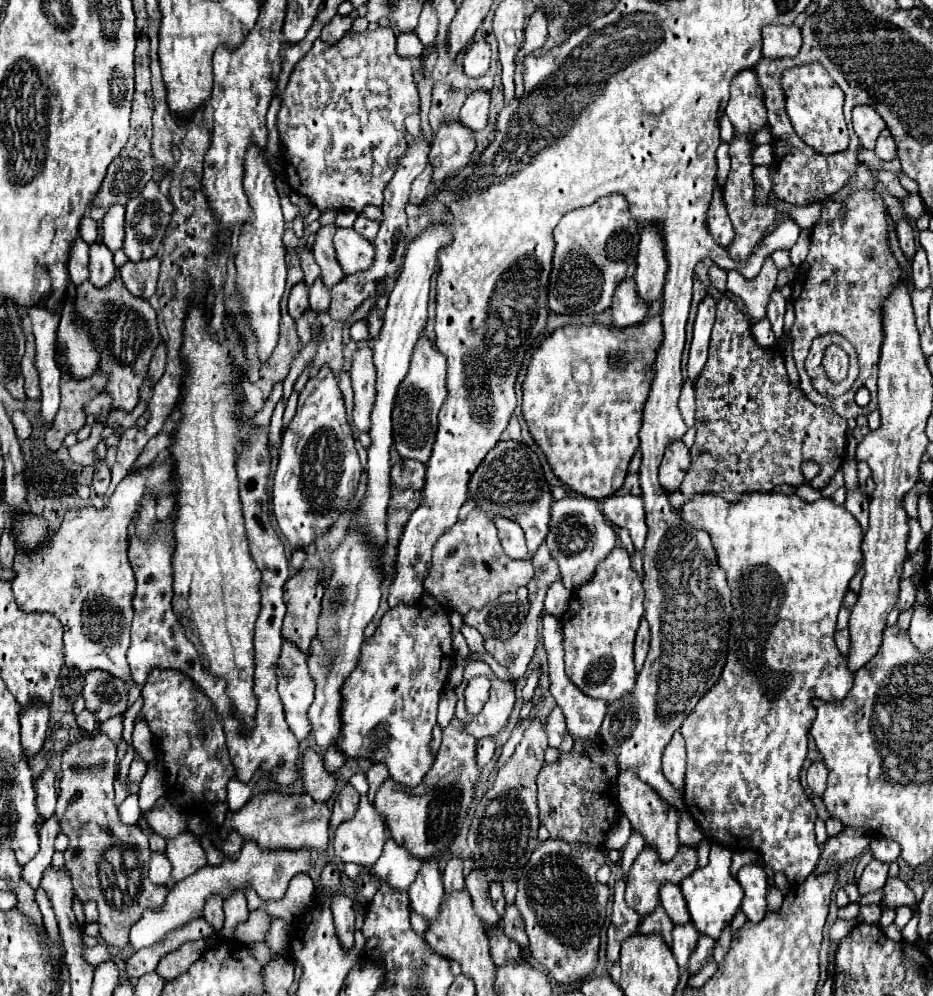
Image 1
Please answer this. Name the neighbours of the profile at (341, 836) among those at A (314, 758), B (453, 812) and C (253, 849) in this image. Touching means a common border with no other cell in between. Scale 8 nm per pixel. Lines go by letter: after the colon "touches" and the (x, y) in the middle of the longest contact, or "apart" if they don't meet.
A: apart
B: touches (380, 815)
C: apart

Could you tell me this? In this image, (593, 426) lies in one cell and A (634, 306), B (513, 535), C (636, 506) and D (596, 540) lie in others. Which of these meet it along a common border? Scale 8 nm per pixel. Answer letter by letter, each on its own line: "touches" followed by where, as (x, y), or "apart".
A: touches (628, 326)
B: apart
C: touches (609, 496)
D: touches (586, 497)

